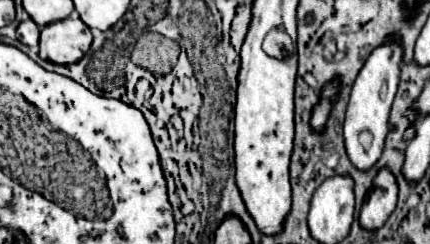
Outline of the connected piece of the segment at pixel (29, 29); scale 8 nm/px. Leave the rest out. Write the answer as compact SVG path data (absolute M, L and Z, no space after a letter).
M29 17L23 19L17 27L17 39L23 45L37 45L39 43L39 27Z

